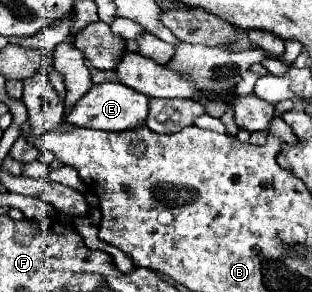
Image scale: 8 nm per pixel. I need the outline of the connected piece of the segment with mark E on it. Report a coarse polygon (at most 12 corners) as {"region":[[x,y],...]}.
{"region":[[93,84],[63,116],[93,130],[145,124],[149,96]]}

